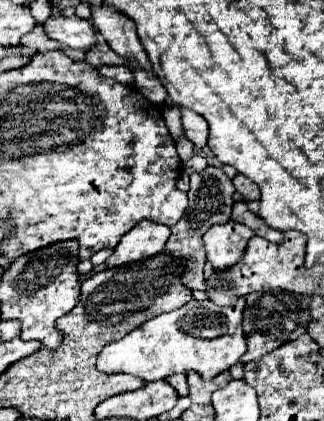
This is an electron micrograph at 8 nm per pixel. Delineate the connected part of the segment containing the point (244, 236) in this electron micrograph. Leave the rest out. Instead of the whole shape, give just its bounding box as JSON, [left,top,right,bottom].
[204,220,254,270]

